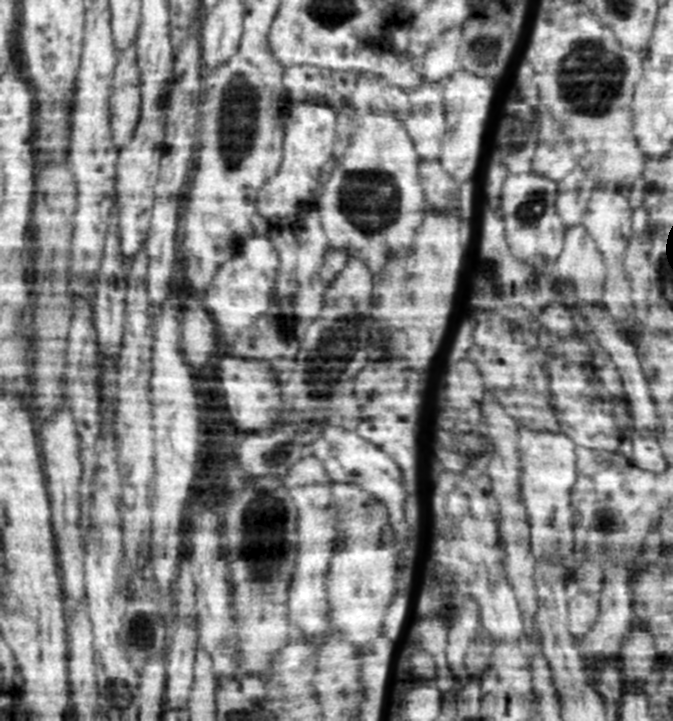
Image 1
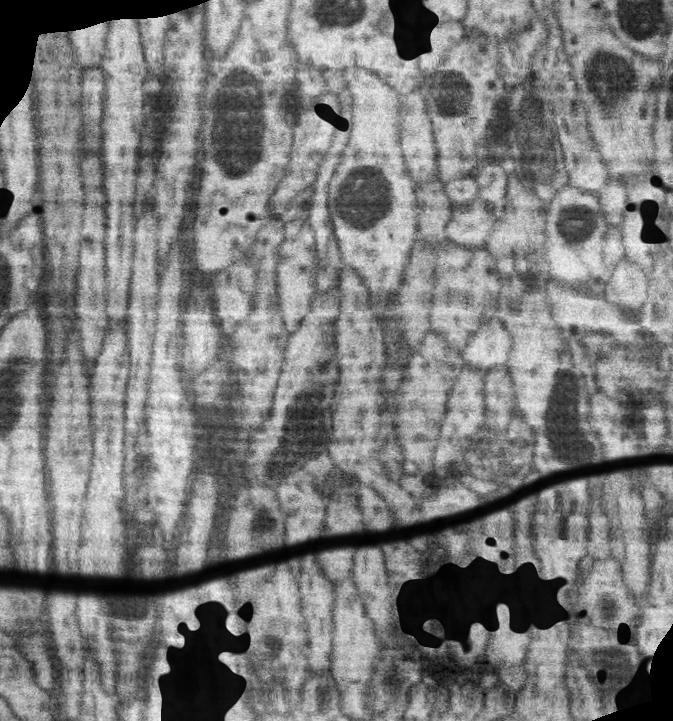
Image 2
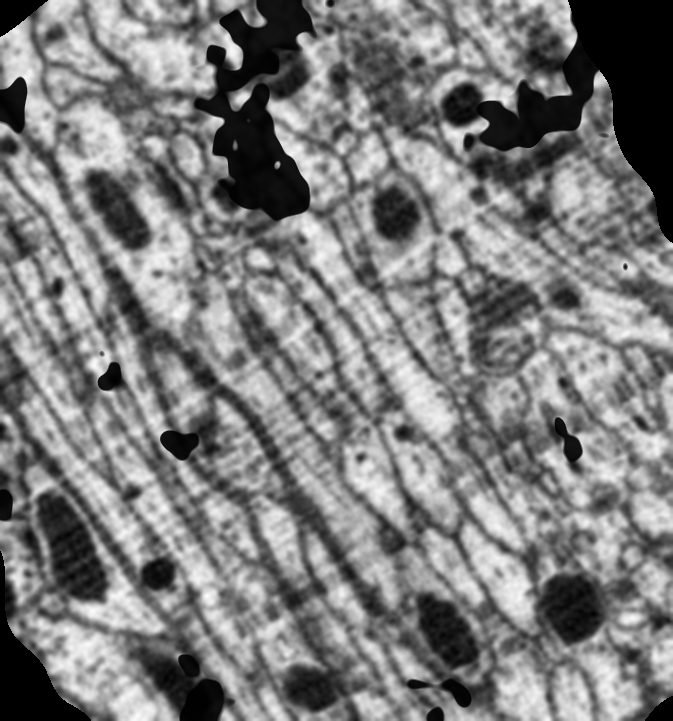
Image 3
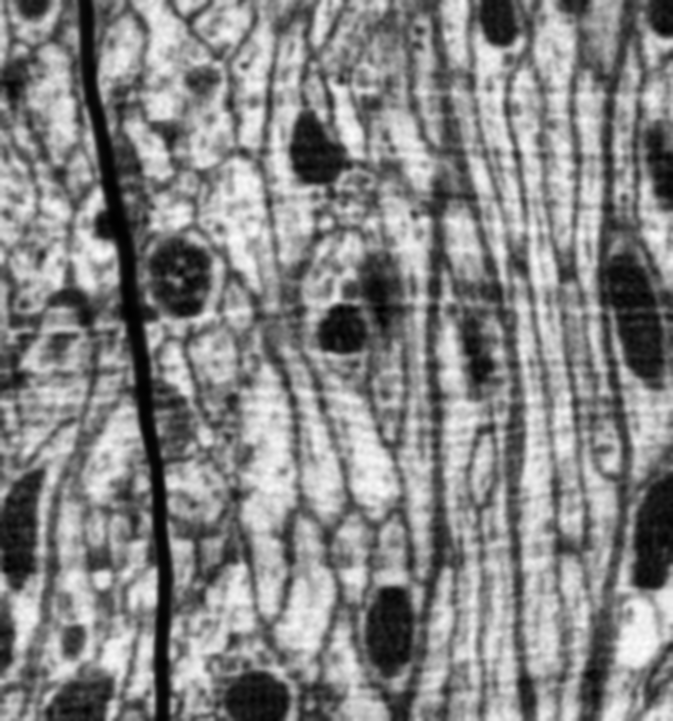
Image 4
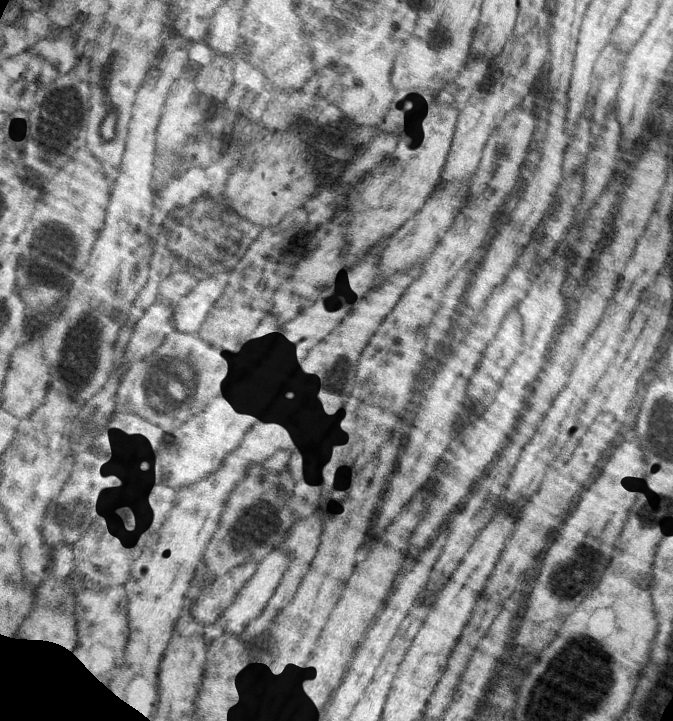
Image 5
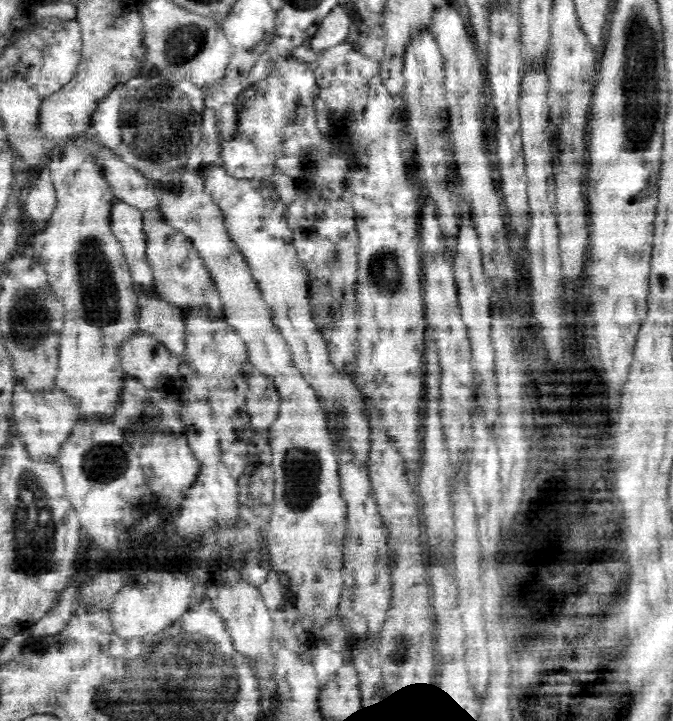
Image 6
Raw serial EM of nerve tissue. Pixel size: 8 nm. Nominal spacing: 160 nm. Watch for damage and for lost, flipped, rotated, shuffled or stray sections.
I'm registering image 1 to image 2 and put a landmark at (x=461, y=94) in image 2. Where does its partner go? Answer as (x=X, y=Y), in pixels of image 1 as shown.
(x=473, y=99)

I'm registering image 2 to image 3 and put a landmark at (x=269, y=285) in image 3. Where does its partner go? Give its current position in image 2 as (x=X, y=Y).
(x=326, y=259)

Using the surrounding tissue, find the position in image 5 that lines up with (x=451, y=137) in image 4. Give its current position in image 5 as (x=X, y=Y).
(x=366, y=617)

